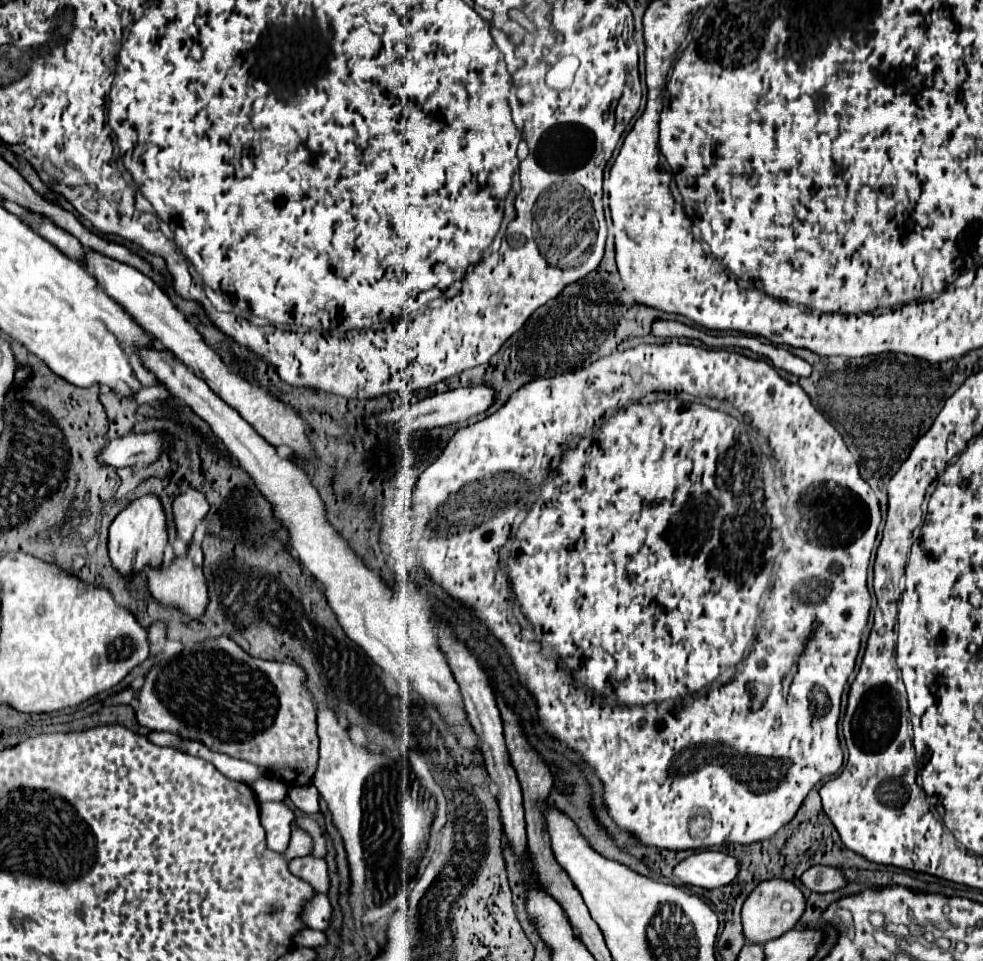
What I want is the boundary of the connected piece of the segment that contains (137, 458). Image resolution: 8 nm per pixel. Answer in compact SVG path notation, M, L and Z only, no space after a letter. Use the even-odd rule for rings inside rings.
M157 430L143 432L143 434L129 432L123 438L111 440L101 450L99 460L113 468L153 464L157 460Z

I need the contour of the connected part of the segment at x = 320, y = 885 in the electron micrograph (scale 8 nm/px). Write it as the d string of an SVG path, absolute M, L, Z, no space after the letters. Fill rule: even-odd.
M313 856L293 858L289 862L289 872L295 874L297 878L309 882L317 892L327 894L329 876L327 876L327 864L323 858L313 858Z

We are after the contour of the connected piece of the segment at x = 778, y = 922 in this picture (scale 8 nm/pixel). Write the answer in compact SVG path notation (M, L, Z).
M783 878L761 882L745 898L743 908L741 908L741 922L743 922L743 938L745 938L745 942L765 944L769 940L779 938L781 934L795 928L795 924L799 922L803 910L805 910L805 898L803 898L801 890L793 882L783 880Z

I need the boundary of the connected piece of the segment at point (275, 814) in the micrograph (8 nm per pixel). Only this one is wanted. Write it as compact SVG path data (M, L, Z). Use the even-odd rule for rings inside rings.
M283 802L261 804L261 824L266 831L266 844L277 853L286 851L290 842L293 812Z

